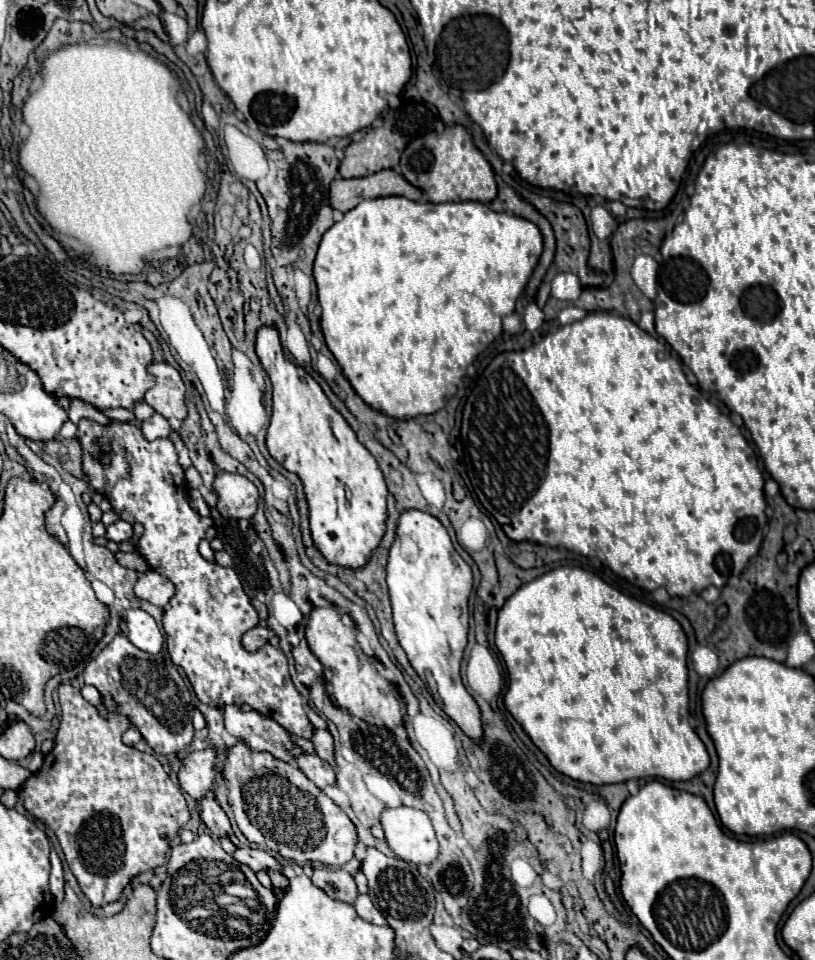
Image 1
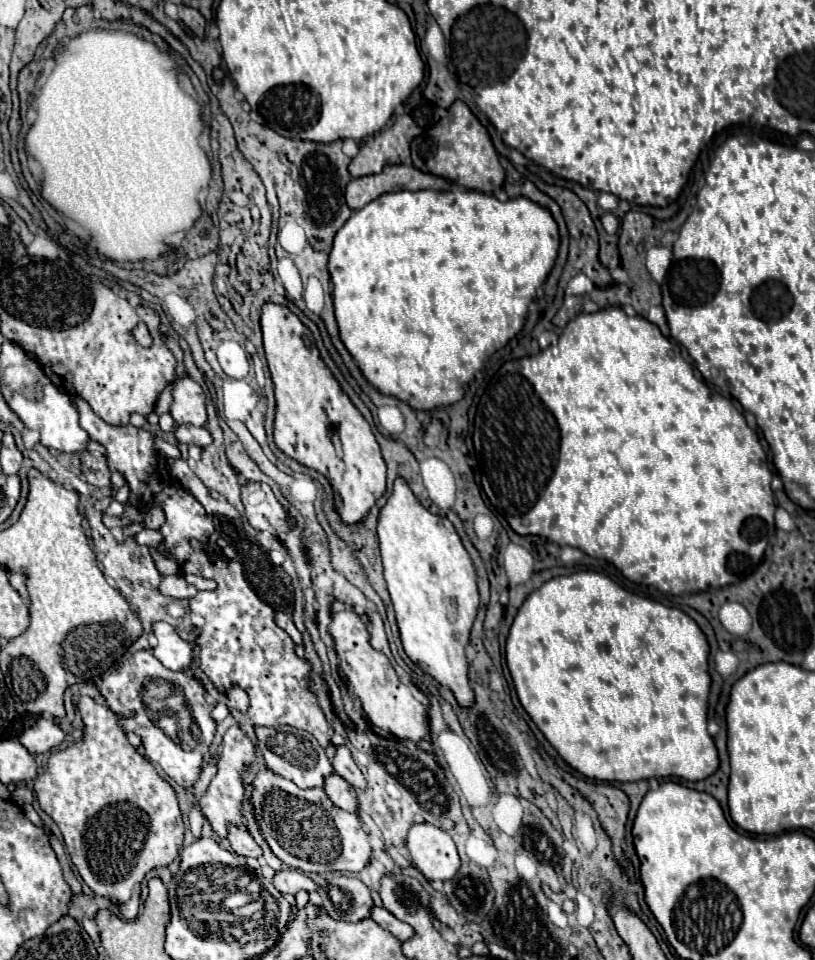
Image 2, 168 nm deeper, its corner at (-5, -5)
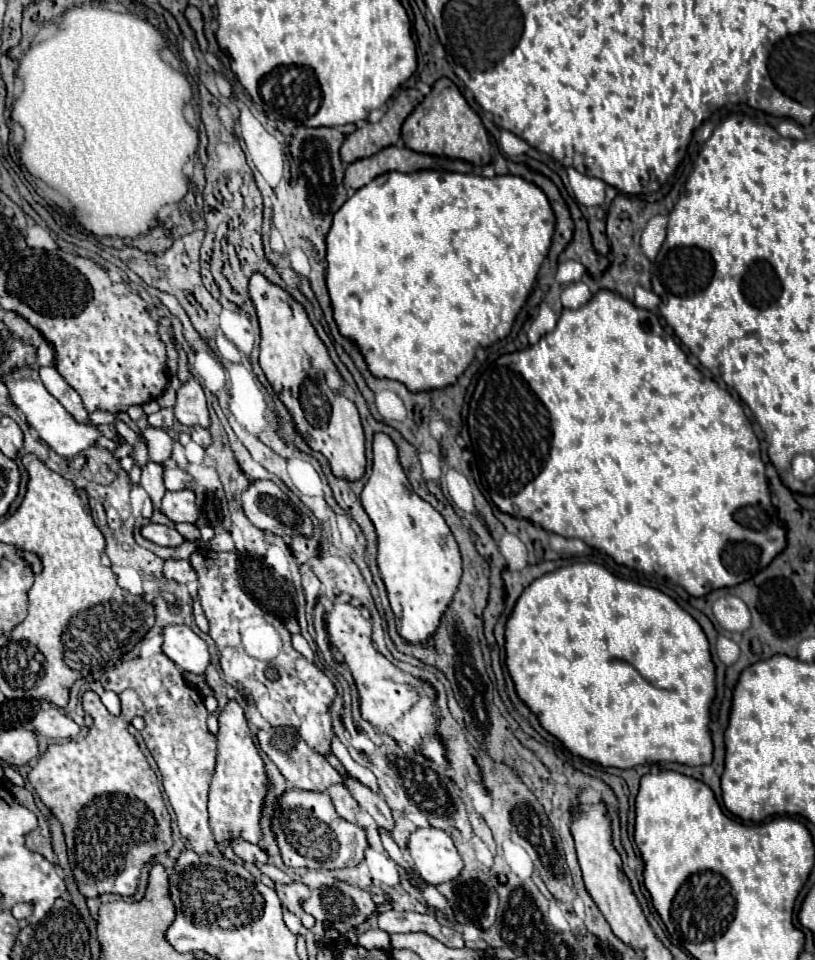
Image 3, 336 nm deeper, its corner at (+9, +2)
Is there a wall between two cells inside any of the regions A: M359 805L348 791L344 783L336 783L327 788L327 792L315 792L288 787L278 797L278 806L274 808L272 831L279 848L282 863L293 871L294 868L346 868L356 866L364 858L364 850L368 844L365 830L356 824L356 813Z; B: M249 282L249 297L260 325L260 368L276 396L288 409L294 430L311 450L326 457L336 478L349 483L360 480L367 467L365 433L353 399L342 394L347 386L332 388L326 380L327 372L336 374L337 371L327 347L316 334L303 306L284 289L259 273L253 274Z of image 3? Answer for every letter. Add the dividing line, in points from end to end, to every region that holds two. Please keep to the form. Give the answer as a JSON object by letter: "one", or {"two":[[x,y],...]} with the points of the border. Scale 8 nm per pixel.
{"A":{"two":[[327,792],[334,809],[342,817],[355,823]]},"B":"one"}

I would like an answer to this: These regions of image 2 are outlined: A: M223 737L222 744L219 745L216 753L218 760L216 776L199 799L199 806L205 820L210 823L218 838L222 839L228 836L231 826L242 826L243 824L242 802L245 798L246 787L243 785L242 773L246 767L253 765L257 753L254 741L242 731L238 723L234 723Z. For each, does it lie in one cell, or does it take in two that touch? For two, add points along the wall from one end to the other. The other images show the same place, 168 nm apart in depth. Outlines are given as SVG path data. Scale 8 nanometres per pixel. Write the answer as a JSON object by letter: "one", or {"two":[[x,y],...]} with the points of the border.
{"A":"one"}

